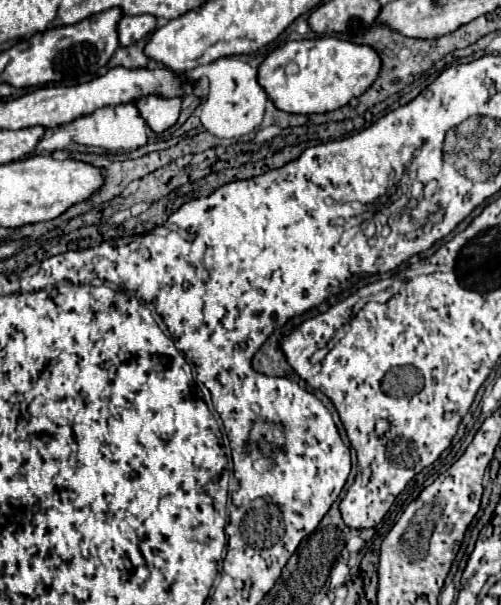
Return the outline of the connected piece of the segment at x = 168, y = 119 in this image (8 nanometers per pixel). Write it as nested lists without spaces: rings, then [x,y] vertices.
[[[145,96],[139,98],[135,106],[139,108],[139,114],[153,132],[163,132],[177,122],[181,110],[181,98]]]

